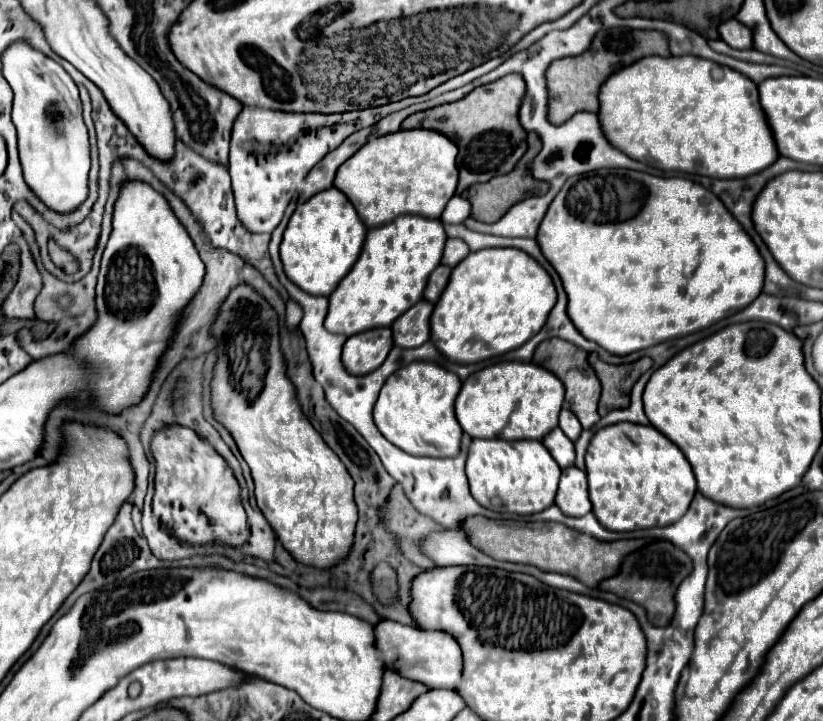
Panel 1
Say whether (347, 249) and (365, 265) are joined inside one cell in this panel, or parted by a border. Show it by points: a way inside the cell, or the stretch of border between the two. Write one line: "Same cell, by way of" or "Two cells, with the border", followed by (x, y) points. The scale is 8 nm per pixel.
Two cells, with the border (333, 290), (336, 289), (340, 280), (343, 280), (344, 276), (348, 274), (349, 269), (352, 269), (357, 257), (360, 257), (367, 229)

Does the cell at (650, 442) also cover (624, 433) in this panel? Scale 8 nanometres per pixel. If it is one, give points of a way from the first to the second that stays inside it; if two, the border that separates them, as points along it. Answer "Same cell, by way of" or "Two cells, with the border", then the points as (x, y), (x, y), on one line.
Same cell, by way of (637, 440)

